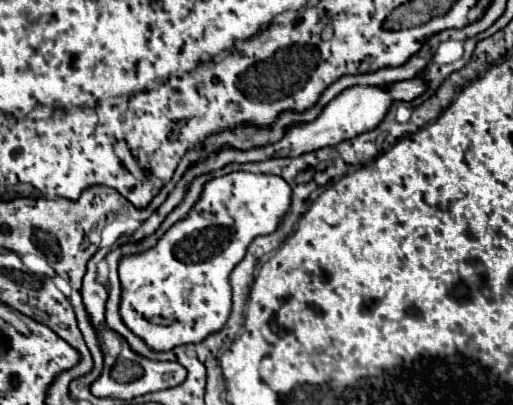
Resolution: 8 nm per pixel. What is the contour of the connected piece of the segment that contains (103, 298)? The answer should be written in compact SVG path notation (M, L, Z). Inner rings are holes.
M99 248L97 254L87 262L87 272L83 276L83 286L81 286L81 296L85 310L89 314L89 320L93 328L99 330L99 326L105 324L105 302L107 302L107 288L95 282L95 272L97 272L97 262L105 258L109 248Z

